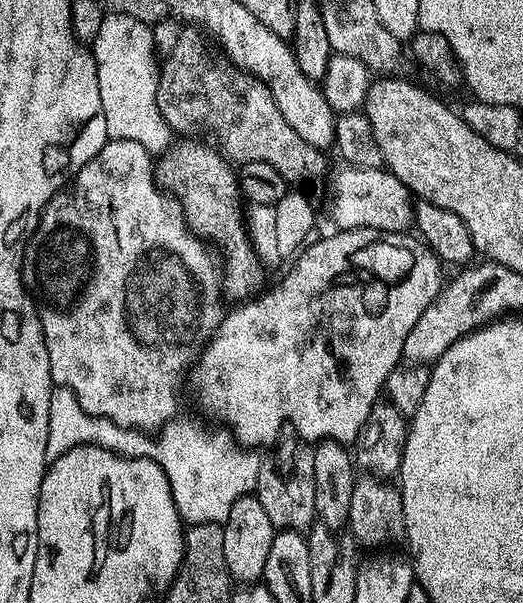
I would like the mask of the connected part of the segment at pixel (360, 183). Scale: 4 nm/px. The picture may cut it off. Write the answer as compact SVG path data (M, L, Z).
M341 167L336 173L336 178L332 181L332 217L336 220L335 228L341 229L377 229L383 233L404 233L411 230L414 225L414 194L406 188L394 174L388 172L387 168L381 167L377 169L363 169L355 167Z

